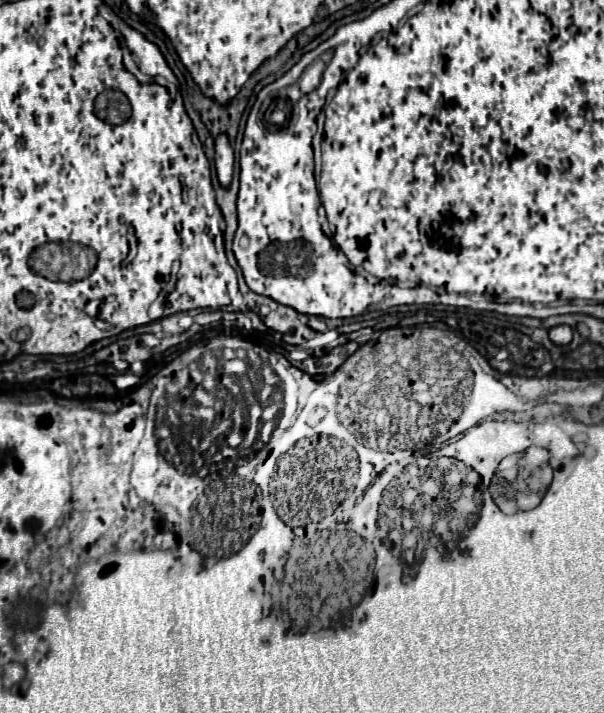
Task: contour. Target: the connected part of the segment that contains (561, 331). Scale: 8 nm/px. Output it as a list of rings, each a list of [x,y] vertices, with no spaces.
[[[561,324],[561,326],[553,326],[551,330],[549,330],[549,338],[555,342],[555,344],[569,344],[571,342],[571,338],[573,338],[573,330],[571,330],[571,326],[567,326],[567,324]]]

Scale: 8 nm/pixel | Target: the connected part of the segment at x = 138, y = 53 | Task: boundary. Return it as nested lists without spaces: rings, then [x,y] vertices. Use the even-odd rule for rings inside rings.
[[[121,30],[123,36],[125,36],[125,44],[133,56],[133,62],[139,66],[139,70],[143,74],[149,74],[149,76],[165,76],[165,78],[171,78],[175,76],[171,72],[171,68],[167,66],[163,54],[159,52],[159,48],[155,44],[151,44],[143,34],[135,32],[135,30]]]

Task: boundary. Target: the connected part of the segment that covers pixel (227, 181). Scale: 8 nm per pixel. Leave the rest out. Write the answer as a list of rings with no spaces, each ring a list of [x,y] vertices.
[[[217,136],[215,138],[215,168],[217,168],[217,176],[223,188],[231,186],[233,180],[233,148],[227,140],[227,136]]]

